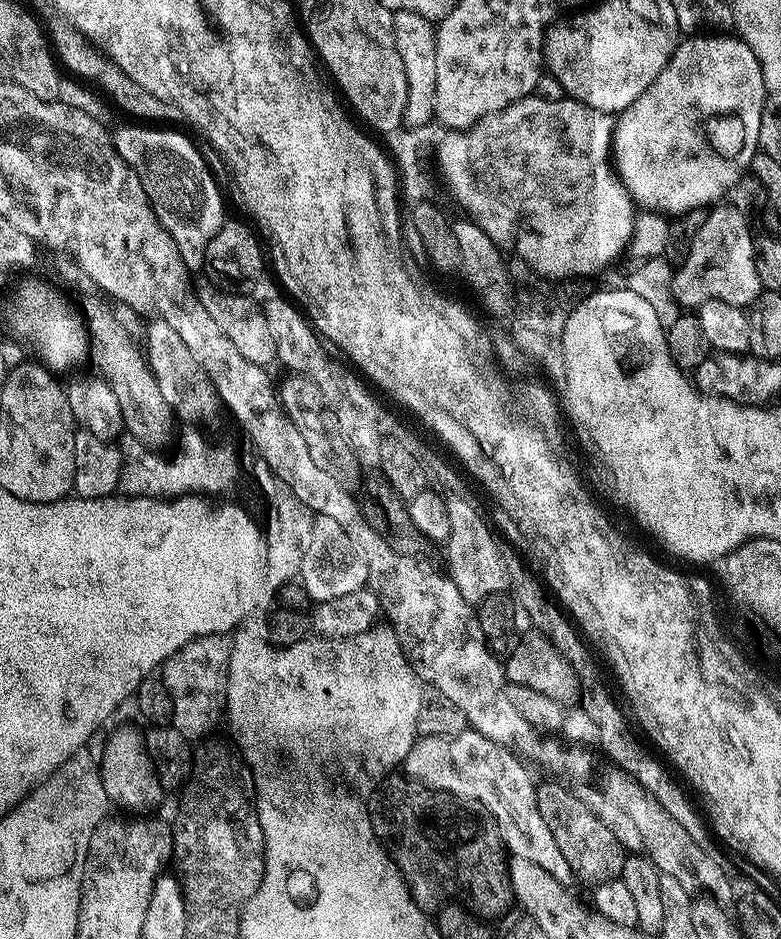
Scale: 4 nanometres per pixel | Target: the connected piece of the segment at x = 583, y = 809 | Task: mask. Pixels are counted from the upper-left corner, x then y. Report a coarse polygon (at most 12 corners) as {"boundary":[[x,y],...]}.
{"boundary":[[552,778],[538,811],[589,886],[619,881],[626,853],[599,811]]}

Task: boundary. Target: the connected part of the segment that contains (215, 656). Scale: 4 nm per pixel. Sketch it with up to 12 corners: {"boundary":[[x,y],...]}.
{"boundary":[[191,640],[162,665],[186,742],[225,715],[232,642]]}

